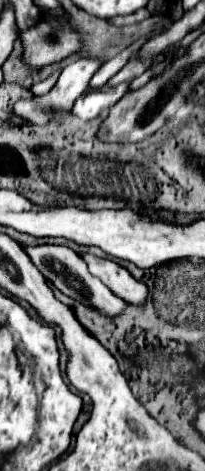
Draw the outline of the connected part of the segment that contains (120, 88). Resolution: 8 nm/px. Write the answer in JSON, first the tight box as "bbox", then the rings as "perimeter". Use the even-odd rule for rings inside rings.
{"bbox":[72,82,128,120],"perimeter":[[[128,82],[118,84],[114,88],[102,86],[98,90],[88,90],[84,96],[80,96],[72,108],[72,114],[80,120],[94,120],[102,114],[102,110],[114,106],[128,90]]]}

